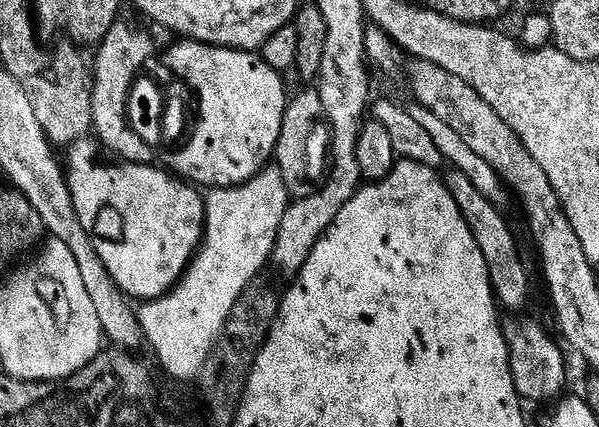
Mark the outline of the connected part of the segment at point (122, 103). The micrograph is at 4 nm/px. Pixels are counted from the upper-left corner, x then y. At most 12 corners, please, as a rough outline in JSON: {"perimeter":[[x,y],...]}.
{"perimeter":[[117,22],[95,52],[92,126],[113,157],[152,164],[128,95],[151,38]]}

